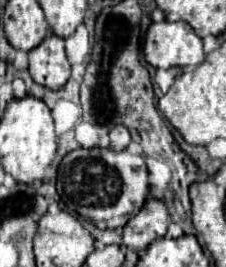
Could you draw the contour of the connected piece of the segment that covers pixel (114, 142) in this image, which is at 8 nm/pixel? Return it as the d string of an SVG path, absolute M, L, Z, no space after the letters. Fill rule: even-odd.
M123 124L115 126L109 136L111 136L111 148L113 148L113 150L123 150L123 148L127 148L129 142L131 142L131 134L129 134L129 130L127 130Z

